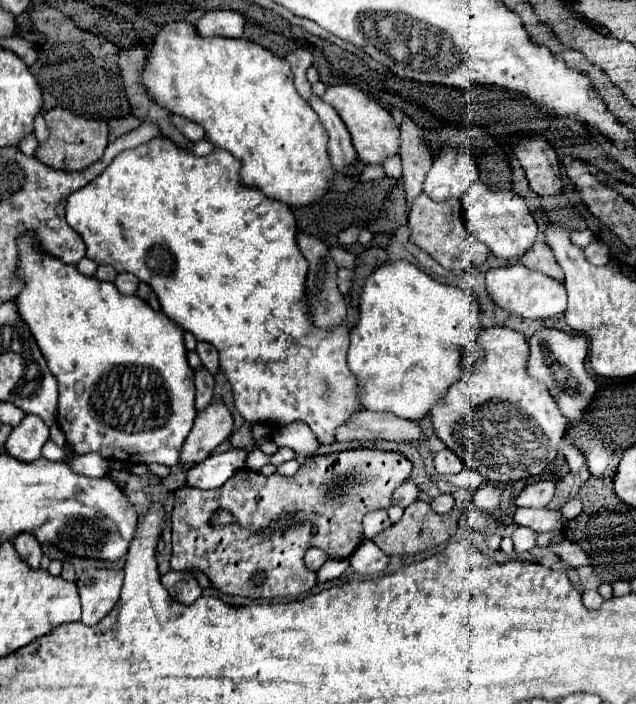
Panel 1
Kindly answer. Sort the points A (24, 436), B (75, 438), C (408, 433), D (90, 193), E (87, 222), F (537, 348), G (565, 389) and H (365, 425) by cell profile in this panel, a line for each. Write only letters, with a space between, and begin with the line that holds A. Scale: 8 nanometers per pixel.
A
B
C H
D E
F G

